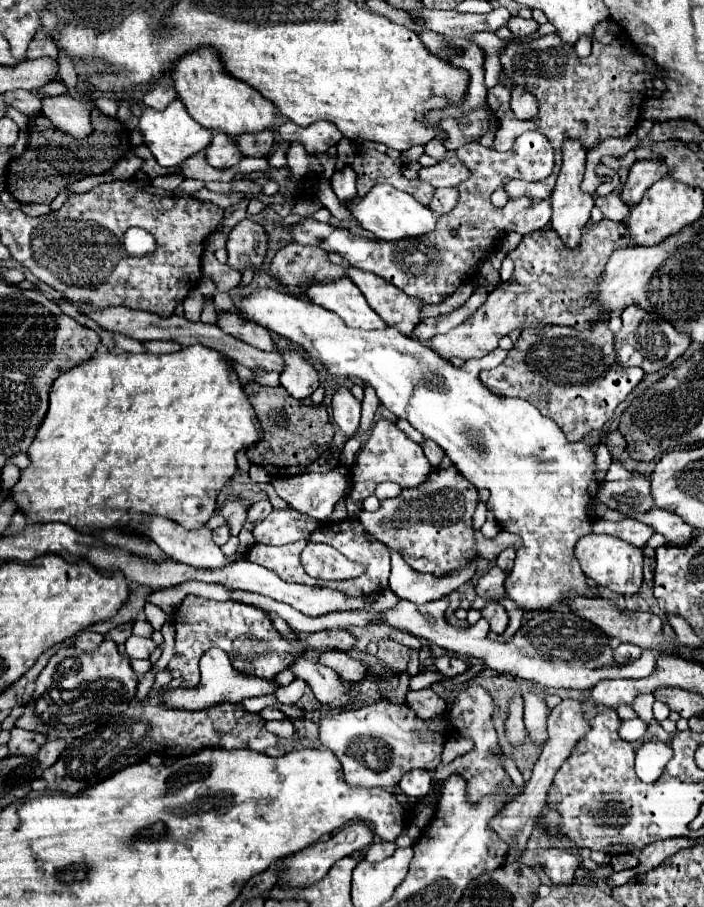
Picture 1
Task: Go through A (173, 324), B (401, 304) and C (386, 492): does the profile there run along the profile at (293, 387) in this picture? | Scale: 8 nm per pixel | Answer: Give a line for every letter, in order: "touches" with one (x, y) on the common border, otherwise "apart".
A: touches (282, 360)
B: apart
C: apart

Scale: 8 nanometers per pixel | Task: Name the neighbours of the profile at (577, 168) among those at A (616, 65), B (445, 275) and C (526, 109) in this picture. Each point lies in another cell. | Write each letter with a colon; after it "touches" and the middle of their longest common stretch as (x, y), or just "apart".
A: touches (561, 158)
B: touches (551, 208)
C: apart

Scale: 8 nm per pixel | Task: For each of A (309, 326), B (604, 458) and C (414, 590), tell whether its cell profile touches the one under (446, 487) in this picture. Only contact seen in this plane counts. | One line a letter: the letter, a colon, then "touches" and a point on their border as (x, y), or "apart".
A: touches (465, 477)
B: apart
C: touches (428, 572)

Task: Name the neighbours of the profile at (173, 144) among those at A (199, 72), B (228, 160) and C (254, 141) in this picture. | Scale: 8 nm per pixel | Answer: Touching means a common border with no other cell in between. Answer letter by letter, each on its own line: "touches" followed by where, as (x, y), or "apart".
A: touches (192, 116)
B: touches (210, 141)
C: apart

